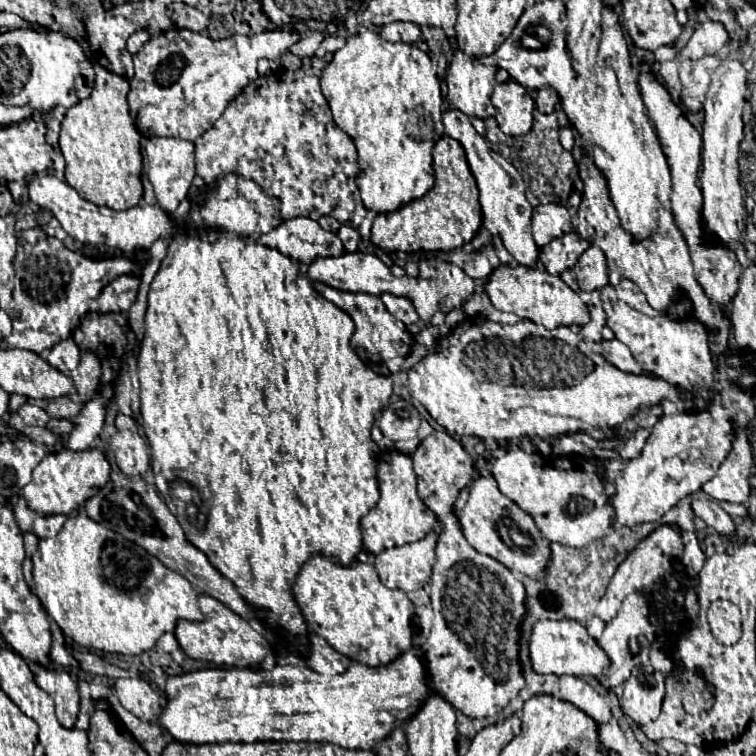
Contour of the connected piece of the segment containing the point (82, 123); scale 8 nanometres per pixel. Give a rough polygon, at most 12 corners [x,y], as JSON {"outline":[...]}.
{"outline":[[98,64],[66,108],[64,180],[96,206],[142,196],[128,82]]}

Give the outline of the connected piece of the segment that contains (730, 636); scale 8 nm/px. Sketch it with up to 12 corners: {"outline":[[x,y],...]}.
{"outline":[[716,600],[706,612],[718,644],[742,636],[742,614],[728,600]]}

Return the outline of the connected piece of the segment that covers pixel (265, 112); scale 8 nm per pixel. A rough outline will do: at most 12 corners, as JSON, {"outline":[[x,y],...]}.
{"outline":[[314,66],[256,78],[194,140],[208,186],[360,228],[356,146]]}

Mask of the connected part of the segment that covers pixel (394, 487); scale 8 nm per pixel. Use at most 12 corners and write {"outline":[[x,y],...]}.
{"outline":[[410,456],[378,464],[380,502],[360,520],[363,547],[410,544],[434,528]]}

